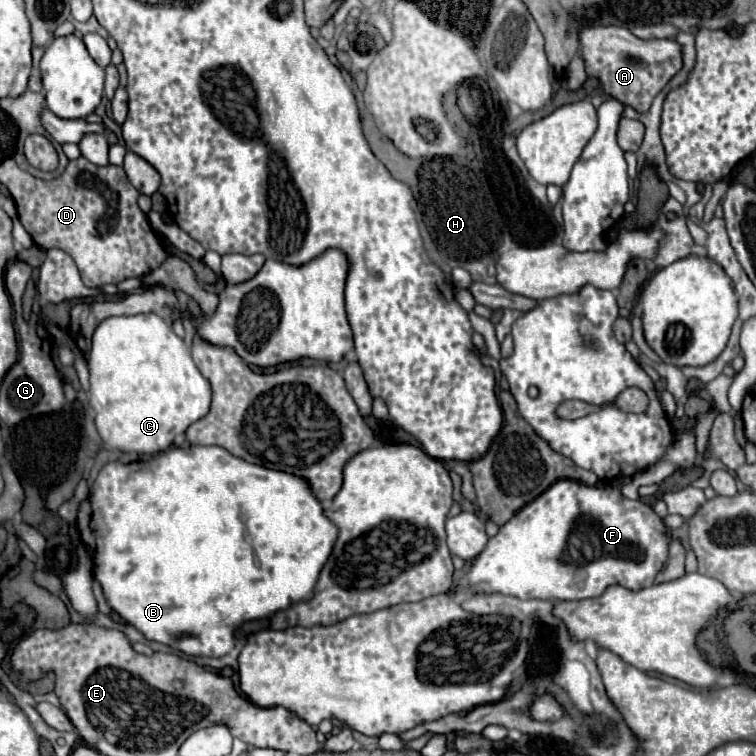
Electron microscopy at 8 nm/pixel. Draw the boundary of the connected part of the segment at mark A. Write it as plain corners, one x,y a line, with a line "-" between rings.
583,27
581,57
587,73
599,77
607,95
617,97
623,105
631,105
645,113
653,97
683,67
683,51
675,39
637,39
625,27

